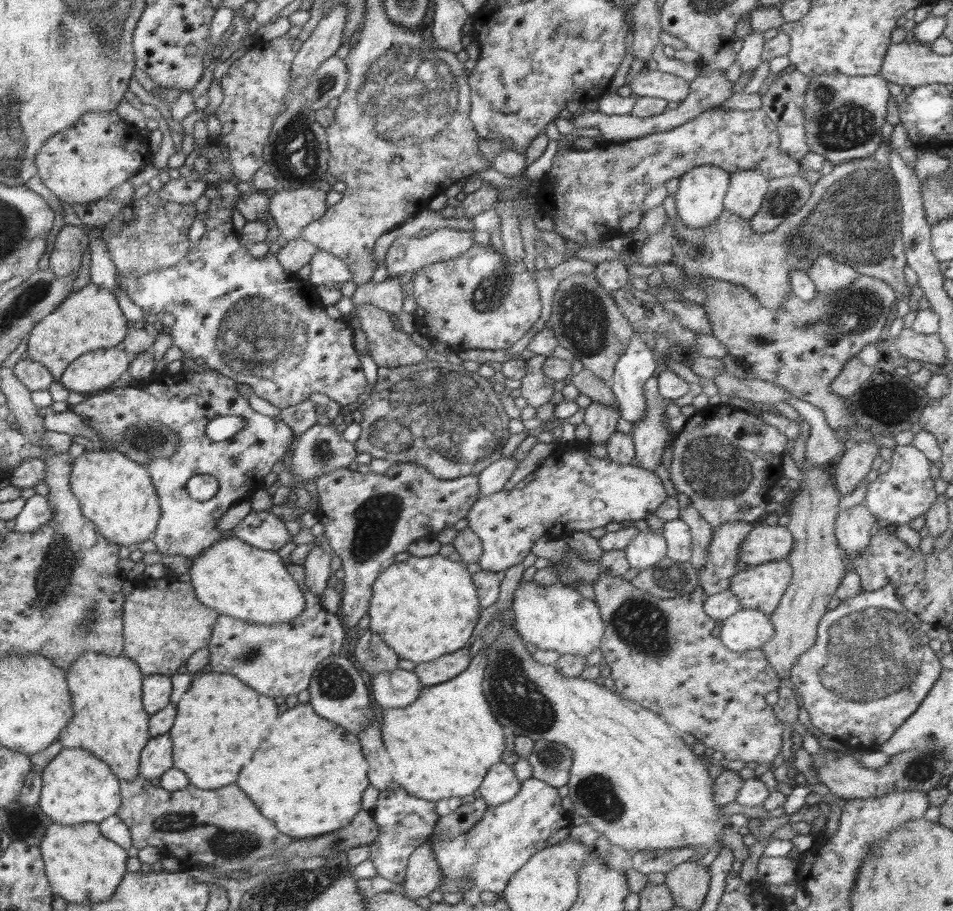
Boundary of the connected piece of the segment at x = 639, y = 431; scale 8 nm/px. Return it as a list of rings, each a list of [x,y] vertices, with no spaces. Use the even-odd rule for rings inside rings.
[[[652,376],[645,382],[647,409],[642,421],[633,424],[630,434],[635,446],[637,466],[650,472],[658,472],[661,457],[669,437],[664,413],[670,400],[659,393],[657,377]]]

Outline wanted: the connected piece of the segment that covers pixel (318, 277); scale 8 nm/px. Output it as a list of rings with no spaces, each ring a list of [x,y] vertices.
[[[318,249],[309,264],[311,266],[309,282],[316,288],[328,284],[340,287],[346,282],[352,282],[352,270],[348,268],[348,264],[325,250]]]

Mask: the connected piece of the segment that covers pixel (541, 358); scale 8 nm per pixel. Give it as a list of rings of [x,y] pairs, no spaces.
[[[534,355],[526,360],[527,371],[524,378],[521,378],[521,396],[536,409],[542,404],[552,403],[552,395],[555,392],[554,380],[548,378],[543,371],[546,359],[546,355]]]

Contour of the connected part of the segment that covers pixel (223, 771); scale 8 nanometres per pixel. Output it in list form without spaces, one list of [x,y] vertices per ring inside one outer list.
[[[208,670],[191,675],[192,684],[188,692],[175,703],[177,713],[169,730],[174,749],[172,761],[196,788],[228,786],[236,782],[240,766],[244,766],[244,760],[246,763],[252,756],[250,744],[276,724],[278,706],[273,698],[259,694],[236,676]]]

